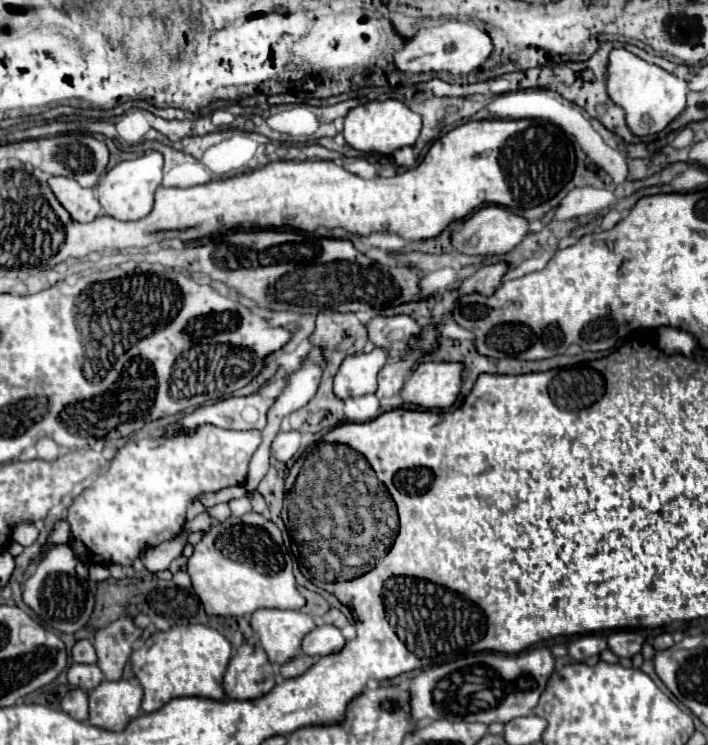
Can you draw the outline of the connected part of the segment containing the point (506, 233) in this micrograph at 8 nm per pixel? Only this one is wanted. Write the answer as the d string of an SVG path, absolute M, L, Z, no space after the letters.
M484 206L476 210L472 216L468 216L462 224L460 230L454 230L450 236L452 246L462 252L462 254L506 254L510 252L516 244L522 242L522 238L528 234L528 222L508 208L502 206Z

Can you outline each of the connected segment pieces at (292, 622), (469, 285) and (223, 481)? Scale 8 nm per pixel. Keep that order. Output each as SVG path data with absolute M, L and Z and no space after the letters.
M256 610L250 624L268 660L278 666L298 656L302 638L316 628L312 616L300 610Z
M506 262L482 266L482 270L478 270L476 274L472 274L470 278L466 278L460 284L460 294L478 292L482 296L492 296L496 292L496 288L502 284L502 278L508 272L508 268L510 266Z
M202 426L194 434L174 438L152 436L128 442L124 448L118 450L108 472L102 478L98 478L90 488L82 490L82 494L72 502L68 510L68 524L72 530L68 546L86 564L132 566L132 562L140 558L148 548L172 540L182 532L186 522L184 520L186 506L198 494L216 492L232 484L244 484L248 462L256 452L256 448L260 446L260 442L262 438L258 430L234 432L216 426Z

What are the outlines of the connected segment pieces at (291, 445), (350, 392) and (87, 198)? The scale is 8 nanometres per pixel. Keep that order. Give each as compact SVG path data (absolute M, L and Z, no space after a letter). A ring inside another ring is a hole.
M280 432L280 436L274 438L272 442L272 456L276 460L282 460L282 462L288 462L298 450L298 432ZM292 436L292 438L288 438ZM280 442L280 444L278 444Z
M374 348L370 354L348 356L338 374L334 376L334 394L342 400L350 396L364 396L376 392L376 376L386 364L388 354L380 348Z
M52 176L48 178L48 186L76 222L90 222L102 212L102 206L94 196L94 190L82 188L74 178Z

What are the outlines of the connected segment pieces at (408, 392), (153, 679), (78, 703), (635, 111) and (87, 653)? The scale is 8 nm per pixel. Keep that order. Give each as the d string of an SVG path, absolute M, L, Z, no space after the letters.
M422 362L406 382L402 398L408 404L448 410L458 400L462 370L460 362Z
M202 624L172 626L168 632L156 632L146 640L146 646L134 650L130 664L144 688L142 710L156 712L166 702L180 696L198 696L224 700L222 676L232 656L230 642L218 632Z
M80 688L70 690L64 698L62 698L62 710L66 714L70 714L74 720L78 722L86 722L88 720L88 698L86 692Z
M618 48L610 52L608 62L608 96L624 110L626 124L636 136L662 132L686 106L688 86L682 78L666 72L664 68L644 62L632 52Z
M78 640L72 648L72 660L82 662L82 664L94 664L96 662L96 652L90 644L90 640Z

